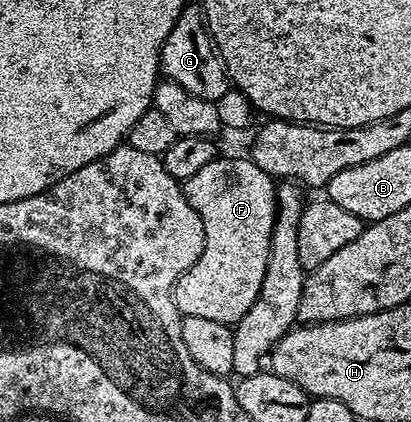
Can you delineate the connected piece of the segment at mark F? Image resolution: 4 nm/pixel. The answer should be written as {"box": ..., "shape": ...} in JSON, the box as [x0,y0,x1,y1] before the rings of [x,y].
{"box":[172,156,277,324],"shape":[[[217,156],[213,162],[206,164],[206,168],[201,168],[195,176],[187,178],[182,185],[186,200],[194,208],[194,212],[198,212],[198,216],[202,220],[202,228],[206,232],[206,244],[202,248],[202,256],[198,256],[198,260],[193,266],[190,267],[189,270],[178,279],[175,286],[172,287],[172,299],[176,301],[176,306],[180,309],[180,313],[183,317],[203,316],[205,320],[218,320],[219,322],[235,324],[239,322],[242,316],[246,316],[250,304],[254,304],[254,300],[258,296],[258,288],[262,288],[262,276],[266,276],[266,264],[270,256],[272,229],[276,223],[277,183],[266,172],[262,172],[262,168],[258,168],[258,164],[254,164],[251,157],[224,158],[224,156]]]}

